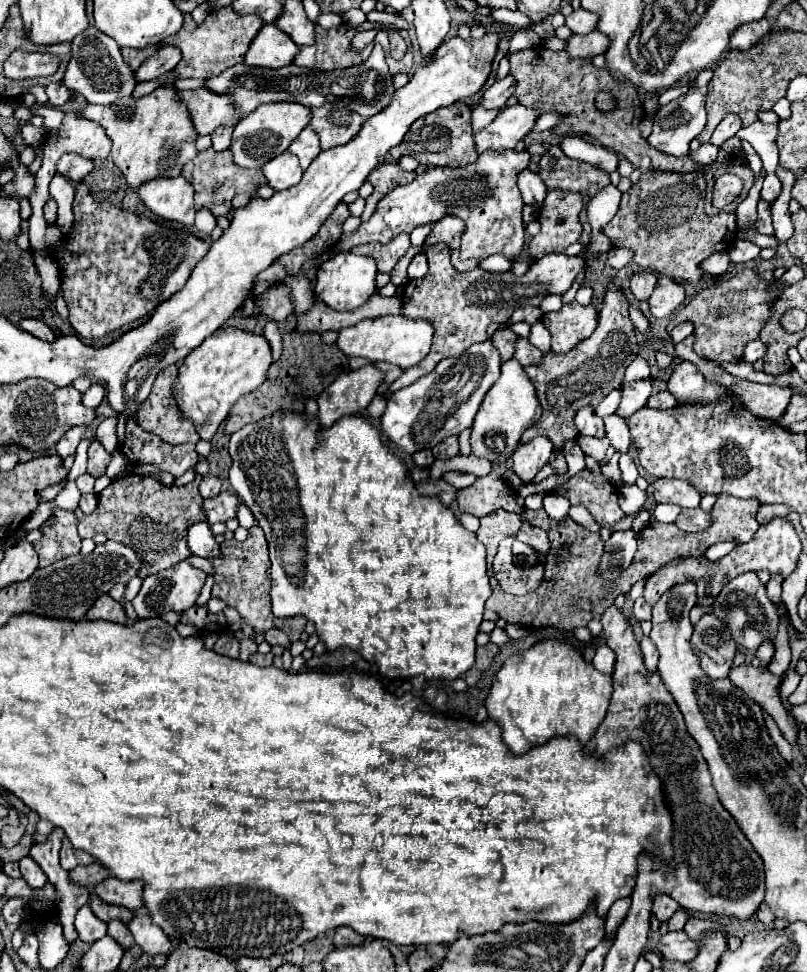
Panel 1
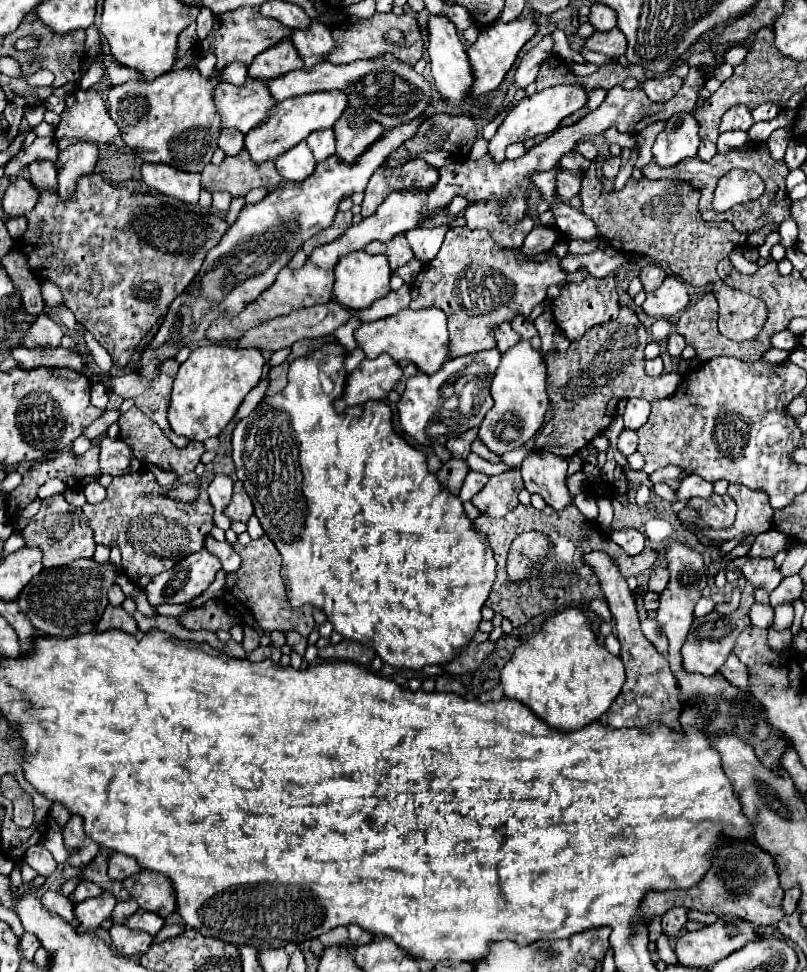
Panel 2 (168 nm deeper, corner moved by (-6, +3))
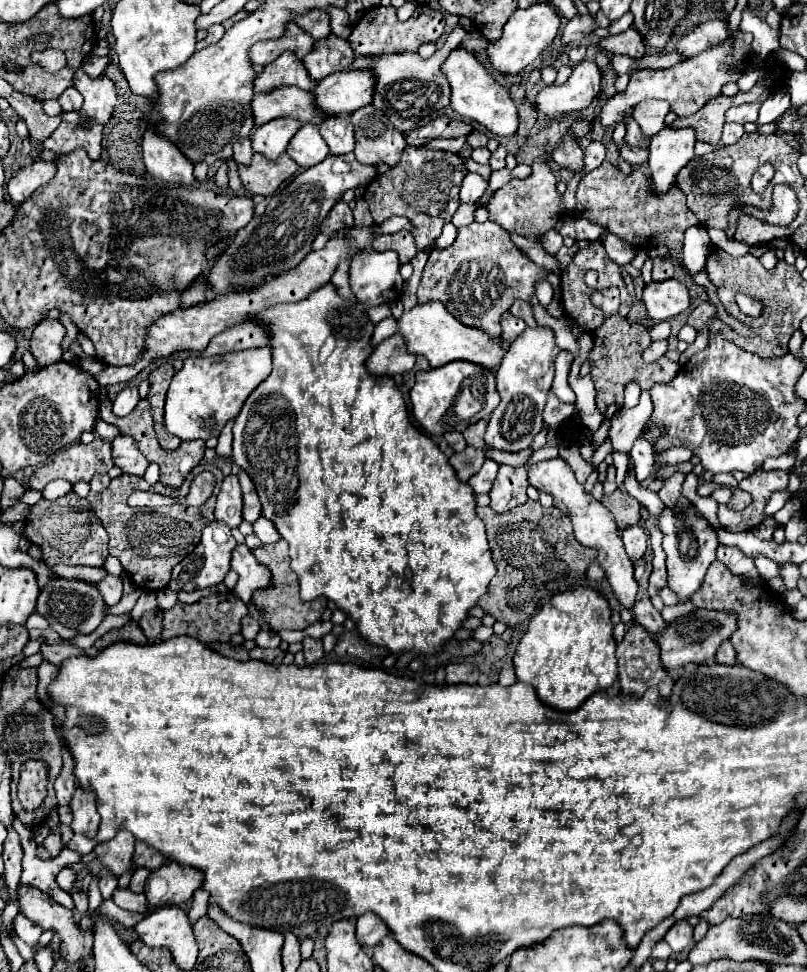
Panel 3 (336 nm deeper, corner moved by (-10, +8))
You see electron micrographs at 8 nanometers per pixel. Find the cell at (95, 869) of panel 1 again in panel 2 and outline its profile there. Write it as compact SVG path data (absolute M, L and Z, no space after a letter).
M114 853L114 855L110 857L108 875L110 875L112 881L124 881L126 877L136 875L138 871L142 871L142 867L140 867L138 863L134 863L132 857L122 855L122 853Z

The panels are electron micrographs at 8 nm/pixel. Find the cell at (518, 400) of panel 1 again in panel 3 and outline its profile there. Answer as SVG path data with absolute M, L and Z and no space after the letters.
M536 326L526 328L508 348L502 358L502 364L496 372L500 404L492 412L486 430L486 444L490 448L506 450L506 452L520 452L530 448L532 438L542 428L542 410L546 406L546 398L554 380L554 356L558 354L558 346L554 342L554 334L548 328Z

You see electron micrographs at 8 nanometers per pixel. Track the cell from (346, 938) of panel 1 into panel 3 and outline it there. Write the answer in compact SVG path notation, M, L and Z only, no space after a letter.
M362 914L356 918L356 938L362 946L374 946L388 934L386 924L378 920L374 914Z

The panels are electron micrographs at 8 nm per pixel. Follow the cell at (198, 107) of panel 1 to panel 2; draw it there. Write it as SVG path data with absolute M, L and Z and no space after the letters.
M250 79L240 87L220 83L214 99L218 113L222 115L222 125L226 129L238 129L244 135L260 125L276 105L266 85Z

